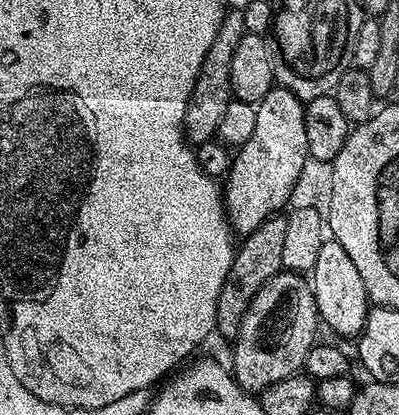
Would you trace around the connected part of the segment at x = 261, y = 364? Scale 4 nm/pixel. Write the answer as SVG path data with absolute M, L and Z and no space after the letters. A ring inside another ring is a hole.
M283 270L249 297L244 322L240 322L238 335L232 340L232 375L248 394L261 394L268 386L301 373L308 350L319 339L320 321L314 289L302 280L305 279L299 273Z

